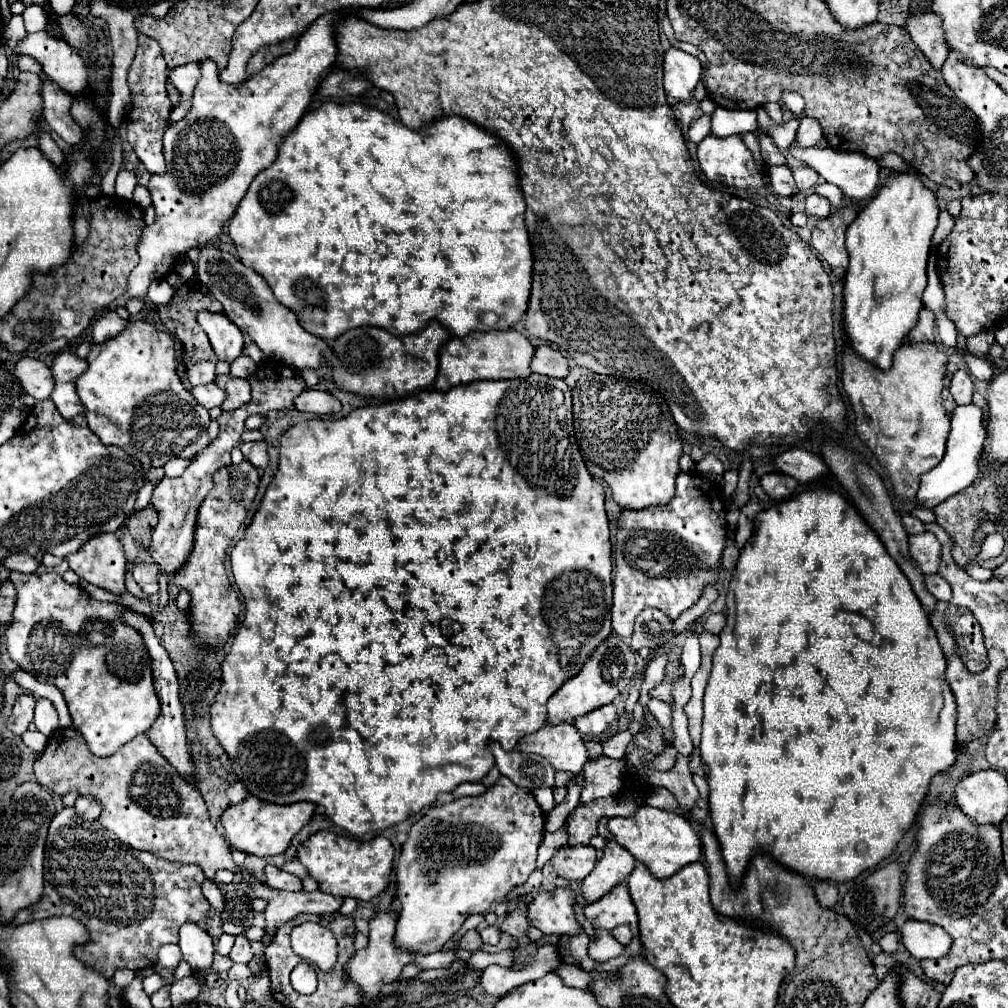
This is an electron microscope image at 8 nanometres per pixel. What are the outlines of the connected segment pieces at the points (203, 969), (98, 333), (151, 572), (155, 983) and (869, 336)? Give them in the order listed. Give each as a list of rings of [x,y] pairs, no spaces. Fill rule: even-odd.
[[[185,923],[181,927],[181,931],[179,931],[179,947],[181,947],[183,959],[191,965],[191,971],[193,973],[201,973],[203,975],[203,973],[207,973],[211,969],[211,963],[213,963],[213,939],[199,925]]]
[[[107,311],[93,325],[93,341],[103,343],[103,341],[115,337],[121,329],[125,329],[125,325],[127,325],[127,321],[121,319],[115,311]]]
[[[137,563],[131,569],[133,579],[139,583],[139,587],[145,591],[145,595],[153,595],[159,591],[157,579],[159,579],[159,569],[153,563]]]
[[[153,973],[153,975],[149,975],[149,977],[145,977],[143,979],[143,988],[147,995],[151,996],[155,991],[159,991],[163,985],[165,985],[165,979],[161,977],[161,975],[157,975],[157,973]]]
[[[903,173],[889,177],[847,229],[849,267],[843,281],[843,325],[851,349],[877,369],[887,371],[891,367],[895,351],[917,325],[937,215],[939,207],[933,191],[913,173]]]

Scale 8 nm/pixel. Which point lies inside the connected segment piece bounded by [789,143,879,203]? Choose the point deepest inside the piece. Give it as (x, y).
(857, 176)

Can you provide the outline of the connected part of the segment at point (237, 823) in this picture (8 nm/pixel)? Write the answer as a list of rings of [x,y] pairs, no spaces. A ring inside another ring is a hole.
[[[247,797],[239,805],[231,805],[225,809],[221,815],[221,825],[223,825],[223,835],[229,841],[229,847],[233,851],[243,851],[259,857],[267,855],[279,855],[283,853],[293,835],[311,819],[315,805],[313,803],[291,803],[291,805],[273,805],[265,803],[257,797]]]

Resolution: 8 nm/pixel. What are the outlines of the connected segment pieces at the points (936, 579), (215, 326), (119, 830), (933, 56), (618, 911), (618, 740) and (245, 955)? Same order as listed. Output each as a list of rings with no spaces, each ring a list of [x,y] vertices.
[[[937,573],[935,575],[925,575],[925,583],[927,583],[927,589],[939,601],[949,601],[949,597],[951,597],[951,585],[943,577],[939,577]]]
[[[201,311],[197,315],[197,321],[207,333],[219,361],[233,363],[243,353],[243,333],[223,313]]]
[[[71,727],[57,729],[57,733],[49,737],[41,759],[37,759],[35,763],[35,777],[39,785],[51,789],[61,797],[71,791],[77,791],[81,797],[95,797],[95,801],[103,809],[99,815],[101,825],[135,849],[157,853],[167,861],[199,865],[207,879],[213,879],[219,869],[229,869],[235,875],[245,877],[253,889],[253,895],[267,901],[265,919],[267,933],[271,935],[281,925],[293,921],[299,913],[335,913],[343,903],[341,897],[333,897],[321,891],[291,893],[273,889],[261,883],[253,873],[235,865],[229,847],[225,845],[225,837],[209,821],[207,805],[201,799],[199,791],[181,779],[181,775],[161,757],[161,753],[157,753],[155,745],[149,743],[145,733],[137,735],[117,753],[101,759],[89,753],[81,733]]]
[[[923,13],[921,17],[909,17],[905,25],[917,49],[929,59],[929,63],[939,71],[943,61],[949,55],[949,47],[945,45],[945,35],[941,33],[941,21],[933,17],[933,13]]]
[[[625,881],[621,885],[617,885],[617,889],[613,889],[613,893],[607,893],[603,899],[599,899],[595,903],[589,903],[583,909],[583,913],[595,929],[613,931],[619,925],[629,925],[633,931],[633,941],[627,945],[625,955],[621,955],[617,959],[609,959],[605,963],[597,963],[597,971],[617,973],[617,969],[625,967],[629,959],[643,955],[643,945],[641,945],[641,935],[639,935],[639,919],[637,919],[637,911],[629,897]]]
[[[625,729],[625,731],[621,731],[621,733],[617,733],[617,735],[609,737],[609,739],[605,739],[603,741],[603,755],[613,757],[613,759],[621,759],[625,755],[627,745],[631,743],[631,737],[633,735]]]
[[[237,935],[235,937],[235,945],[233,945],[229,957],[231,957],[231,961],[237,961],[237,963],[249,963],[253,959],[251,941],[245,935]]]

